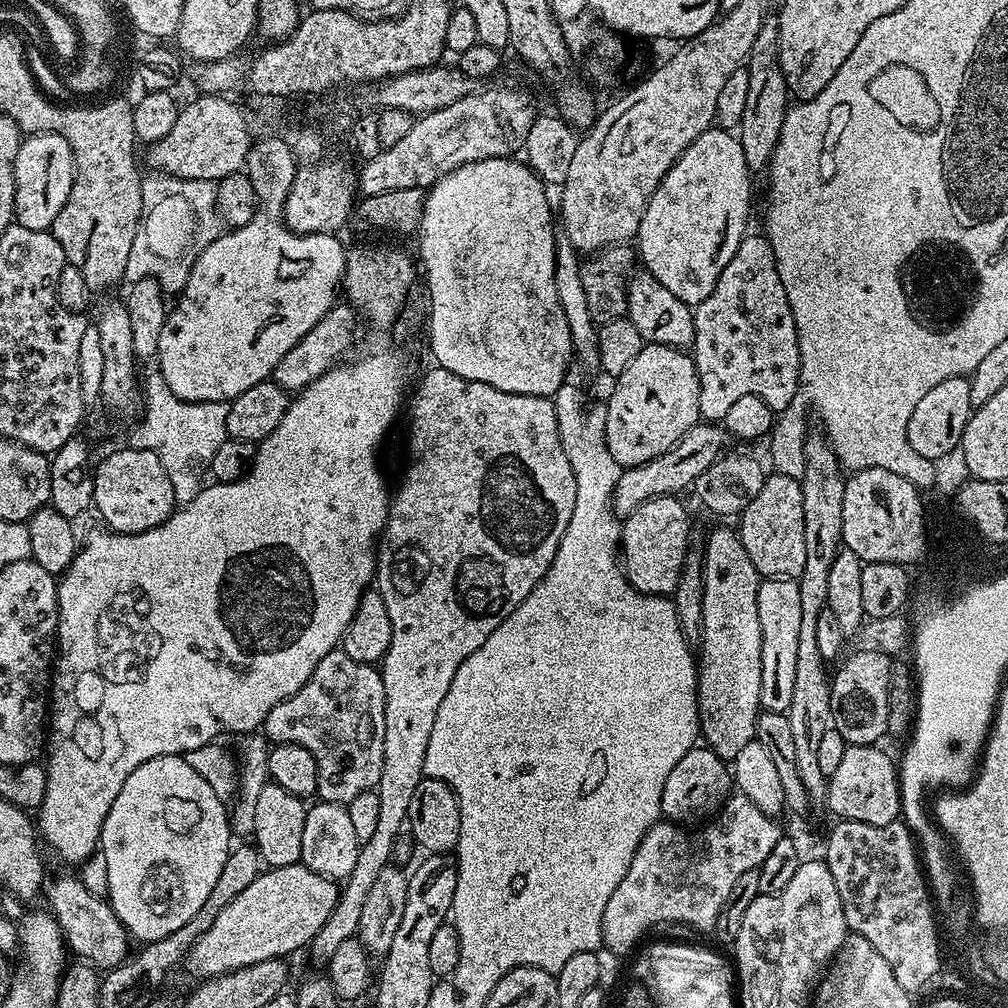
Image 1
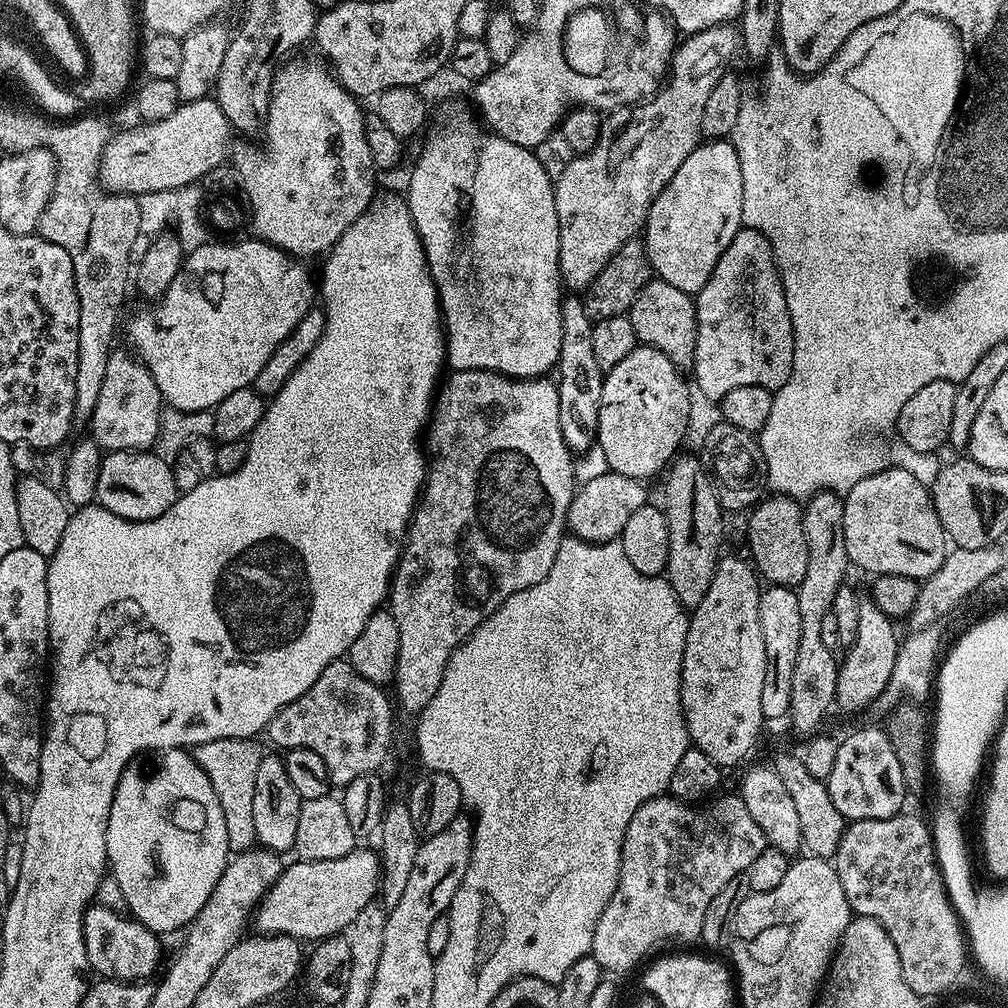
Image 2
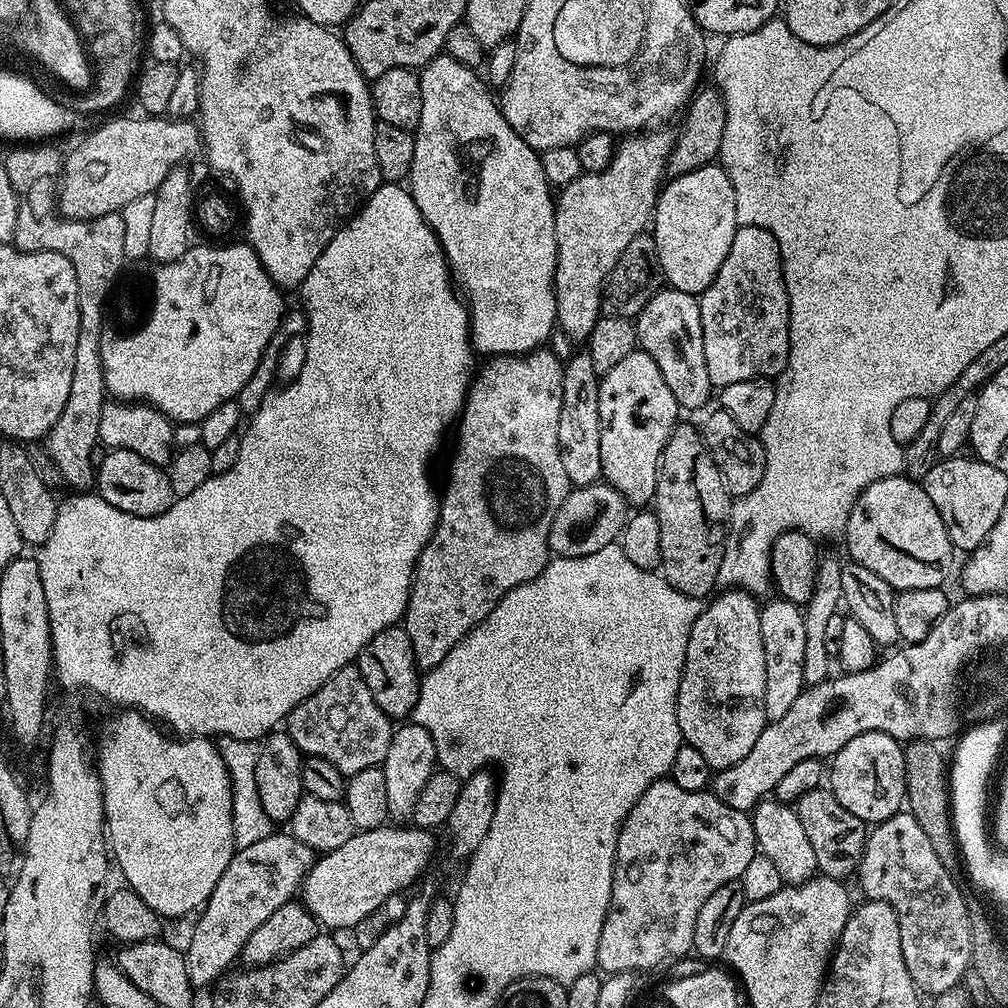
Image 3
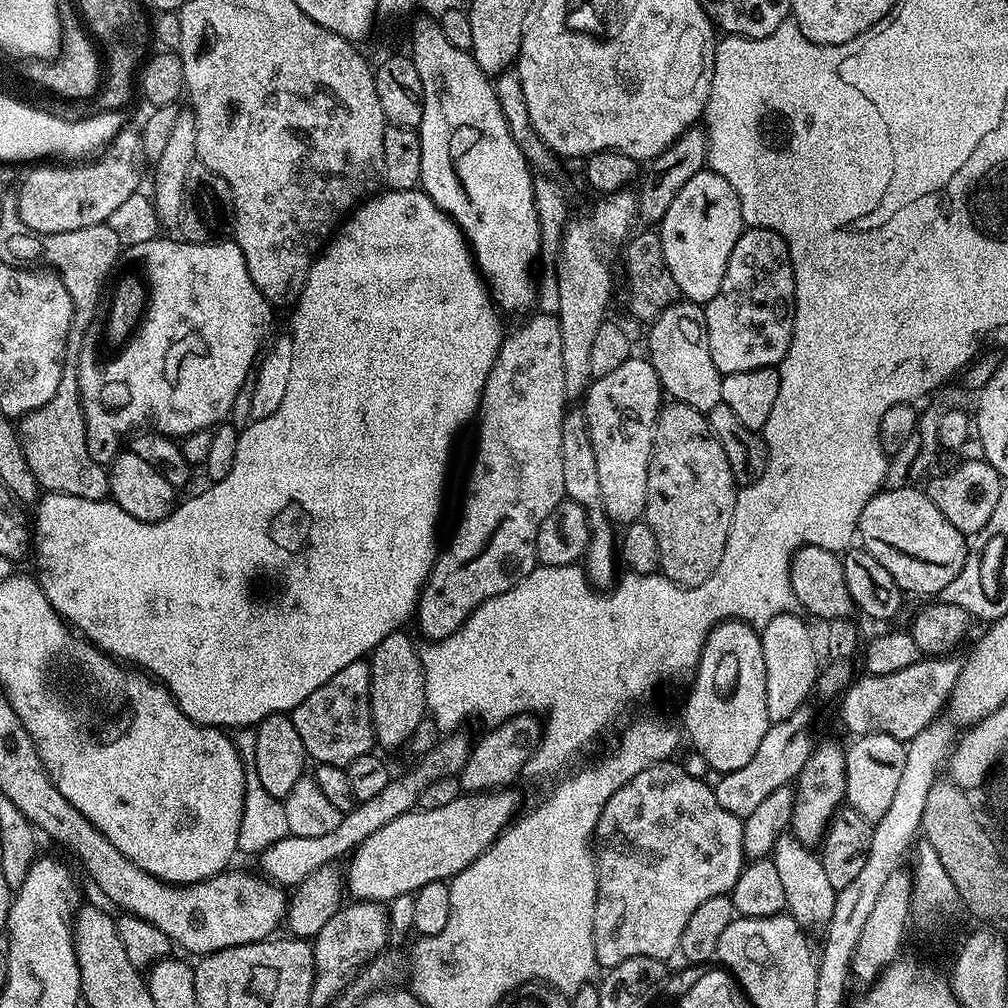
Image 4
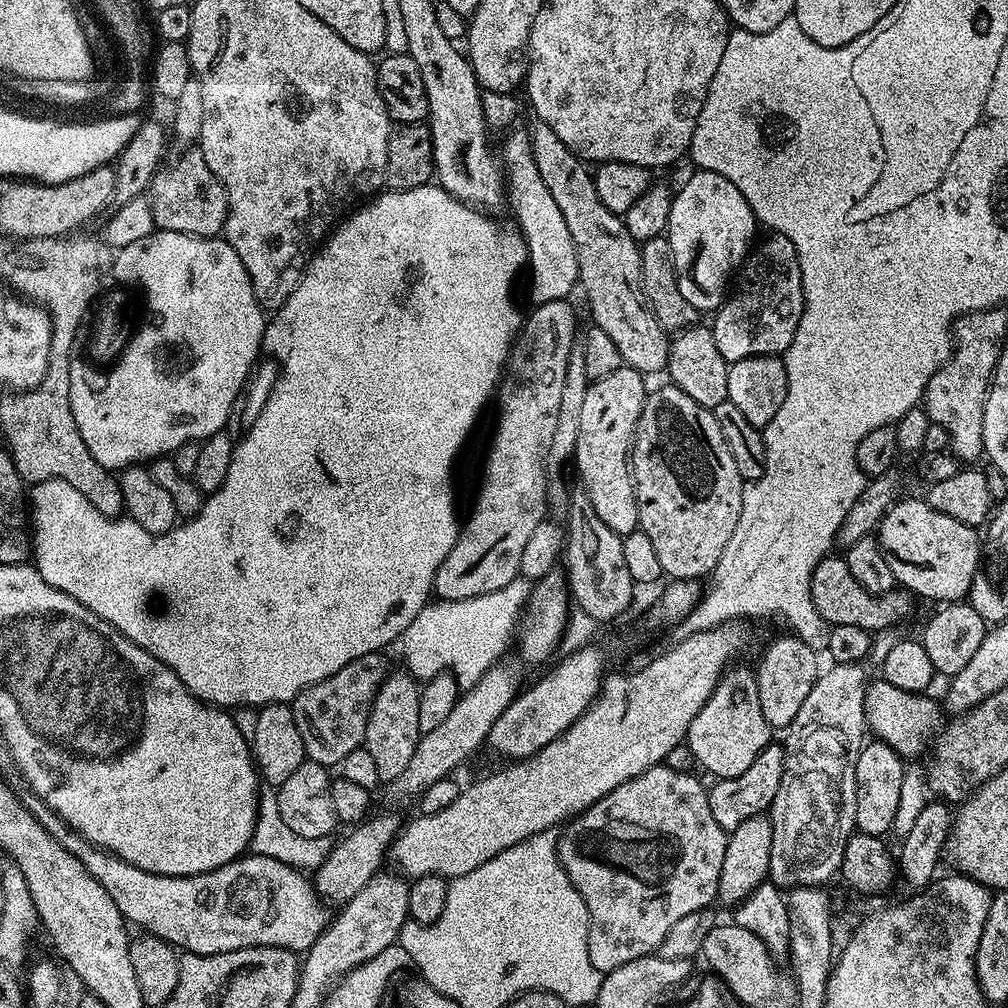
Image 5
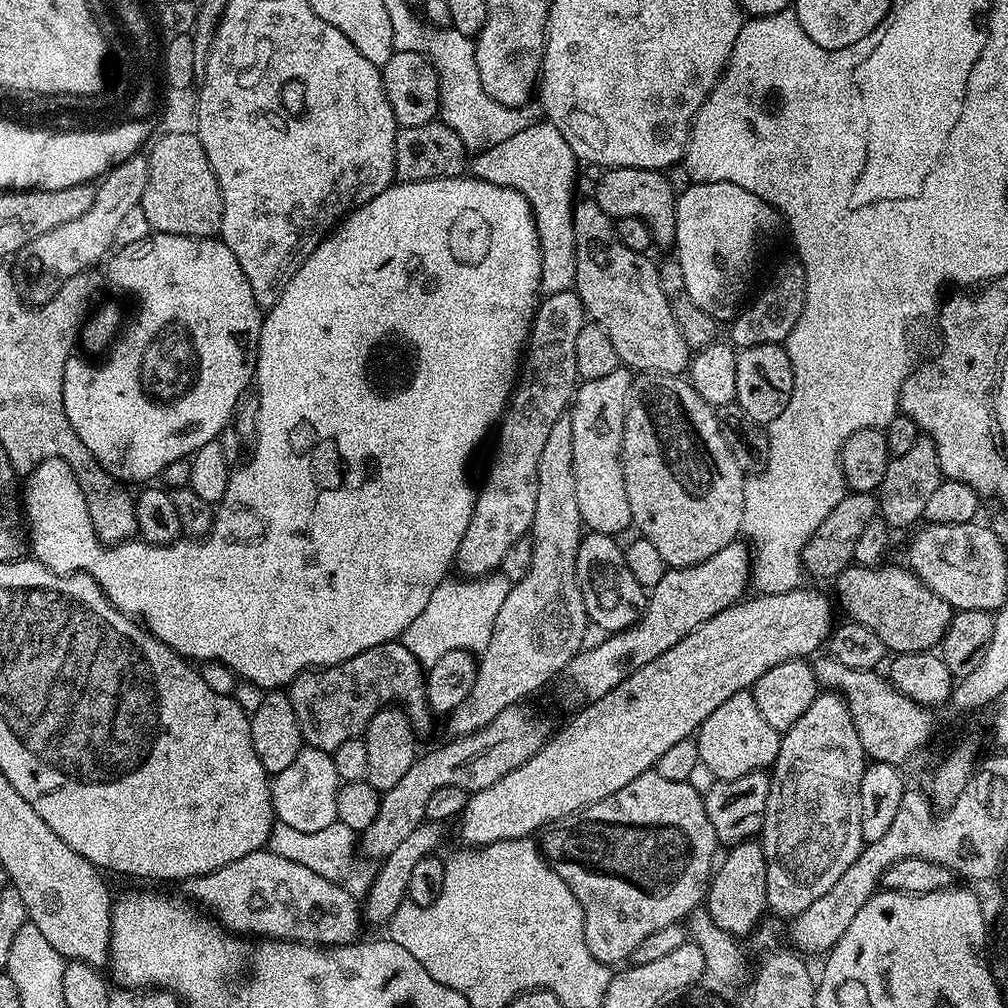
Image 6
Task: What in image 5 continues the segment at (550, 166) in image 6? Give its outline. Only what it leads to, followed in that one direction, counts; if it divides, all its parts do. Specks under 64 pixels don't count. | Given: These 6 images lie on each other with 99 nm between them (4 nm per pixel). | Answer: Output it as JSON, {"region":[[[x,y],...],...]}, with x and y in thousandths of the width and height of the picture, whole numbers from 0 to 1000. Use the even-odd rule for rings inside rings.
{"region":[[[519,130],[512,131],[500,143],[500,148],[495,148],[494,158],[500,172],[500,186],[502,188],[503,201],[508,201],[508,210],[512,213],[511,225],[520,235],[520,243],[524,249],[523,265],[528,265],[524,274],[524,290],[528,293],[529,303],[538,300],[554,300],[566,295],[567,285],[572,285],[575,273],[573,272],[573,256],[569,248],[569,236],[565,236],[565,228],[562,225],[562,216],[558,216],[558,208],[554,208],[554,200],[546,188],[542,188],[542,181],[538,181],[538,173],[534,173],[534,165],[530,165],[530,157],[526,149],[526,141]]]}

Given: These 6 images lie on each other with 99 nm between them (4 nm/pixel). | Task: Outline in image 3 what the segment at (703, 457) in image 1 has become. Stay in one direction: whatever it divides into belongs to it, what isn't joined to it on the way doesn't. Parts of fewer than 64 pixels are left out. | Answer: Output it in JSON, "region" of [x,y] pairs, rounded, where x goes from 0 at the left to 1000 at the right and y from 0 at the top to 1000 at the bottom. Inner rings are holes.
{"region":[[[602,478],[567,484],[558,502],[554,502],[554,510],[550,510],[550,518],[544,527],[544,547],[549,553],[562,554],[593,550],[593,546],[601,546],[601,542],[614,537],[624,511],[623,497]]]}

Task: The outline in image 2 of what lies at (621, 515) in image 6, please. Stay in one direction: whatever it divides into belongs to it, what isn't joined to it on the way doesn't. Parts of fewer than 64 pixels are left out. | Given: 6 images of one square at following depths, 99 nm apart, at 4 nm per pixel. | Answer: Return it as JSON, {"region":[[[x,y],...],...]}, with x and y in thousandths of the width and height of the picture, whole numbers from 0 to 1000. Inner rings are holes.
{"region":[[[635,341],[613,363],[602,366],[591,436],[606,467],[643,478],[672,455],[687,413],[688,390],[679,373],[657,347],[644,341]]]}

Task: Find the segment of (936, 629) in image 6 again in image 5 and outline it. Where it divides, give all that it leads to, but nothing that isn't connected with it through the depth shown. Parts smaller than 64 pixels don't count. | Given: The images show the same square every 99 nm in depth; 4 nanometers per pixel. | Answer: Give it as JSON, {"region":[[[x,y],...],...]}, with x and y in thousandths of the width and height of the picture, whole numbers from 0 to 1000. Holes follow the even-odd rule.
{"region":[[[822,550],[812,558],[804,577],[804,589],[812,609],[815,609],[815,613],[819,613],[821,619],[826,621],[855,621],[855,625],[866,629],[874,627],[876,623],[893,621],[893,618],[904,609],[905,598],[907,598],[906,592],[897,585],[876,587],[873,591],[863,589],[863,585],[859,585],[859,581],[855,581],[855,577],[851,577],[851,573],[847,573],[847,569],[843,569],[840,555],[836,551],[828,552],[828,550]]]}

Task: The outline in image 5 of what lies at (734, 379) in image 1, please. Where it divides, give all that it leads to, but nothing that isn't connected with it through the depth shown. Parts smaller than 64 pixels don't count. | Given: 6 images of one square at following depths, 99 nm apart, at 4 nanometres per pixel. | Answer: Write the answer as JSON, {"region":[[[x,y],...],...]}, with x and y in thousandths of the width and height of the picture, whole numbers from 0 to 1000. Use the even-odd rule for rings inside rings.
{"region":[[[762,232],[762,235],[753,242],[754,239],[743,249],[729,275],[728,285],[705,314],[707,317],[704,318],[704,324],[708,331],[708,343],[712,343],[712,351],[716,351],[716,355],[722,361],[745,353],[774,353],[784,343],[792,327],[792,319],[796,315],[798,307],[796,268],[792,264],[788,240],[784,240],[784,236],[779,234]]]}

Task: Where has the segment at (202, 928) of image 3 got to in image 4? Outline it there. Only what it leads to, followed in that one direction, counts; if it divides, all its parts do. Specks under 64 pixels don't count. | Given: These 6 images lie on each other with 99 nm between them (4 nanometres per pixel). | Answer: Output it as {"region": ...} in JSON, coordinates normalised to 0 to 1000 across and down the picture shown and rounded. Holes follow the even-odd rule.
{"region":[[[441,729],[429,743],[413,754],[414,758],[410,760],[409,766],[399,767],[394,774],[393,771],[386,773],[379,788],[374,788],[372,792],[366,794],[358,794],[353,801],[340,807],[335,819],[331,819],[327,827],[318,827],[316,831],[300,831],[287,827],[284,831],[280,831],[280,835],[272,835],[272,839],[257,846],[256,854],[258,853],[259,861],[257,864],[271,877],[293,879],[299,877],[308,867],[312,867],[312,863],[324,857],[333,857],[337,852],[340,854],[342,850],[353,844],[359,834],[367,831],[371,823],[379,823],[383,815],[391,815],[391,812],[410,805],[413,802],[415,788],[419,788],[419,784],[423,784],[427,776],[435,776],[435,772],[452,770],[456,767],[466,745],[466,734],[456,729]]]}

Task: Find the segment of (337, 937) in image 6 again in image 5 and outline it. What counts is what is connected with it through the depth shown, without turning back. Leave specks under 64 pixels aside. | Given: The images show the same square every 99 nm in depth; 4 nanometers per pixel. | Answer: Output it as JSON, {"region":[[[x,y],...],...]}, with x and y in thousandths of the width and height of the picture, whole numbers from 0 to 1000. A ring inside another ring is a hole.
{"region":[[[29,789],[26,797],[34,812],[46,823],[46,827],[50,827],[50,831],[69,843],[69,847],[73,847],[73,851],[77,851],[77,855],[81,855],[87,866],[102,879],[105,887],[113,891],[113,899],[117,899],[128,918],[136,917],[139,920],[136,922],[161,931],[183,944],[207,948],[241,940],[286,940],[292,945],[302,946],[326,919],[326,898],[318,893],[311,874],[307,870],[305,873],[302,870],[305,868],[299,862],[289,861],[284,855],[276,855],[276,851],[243,847],[237,853],[229,853],[224,859],[216,859],[200,867],[158,869],[117,851],[112,845],[104,845],[102,841],[92,839],[84,829],[71,824],[71,820],[58,807],[46,801],[38,791]]]}

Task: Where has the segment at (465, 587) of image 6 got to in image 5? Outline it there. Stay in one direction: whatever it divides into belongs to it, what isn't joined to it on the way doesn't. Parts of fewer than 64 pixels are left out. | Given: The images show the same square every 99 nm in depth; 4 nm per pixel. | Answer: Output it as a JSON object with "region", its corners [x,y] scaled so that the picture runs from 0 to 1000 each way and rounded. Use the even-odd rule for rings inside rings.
{"region":[[[513,573],[502,577],[498,585],[490,585],[486,589],[474,589],[470,593],[458,593],[457,595],[434,594],[427,597],[419,605],[415,605],[415,613],[403,621],[399,632],[401,639],[401,655],[404,666],[413,672],[414,676],[424,677],[439,667],[447,667],[457,684],[463,685],[471,681],[482,669],[484,664],[495,660],[504,643],[504,638],[509,638],[514,627],[514,620],[518,614],[518,604],[526,594],[525,576]]]}

